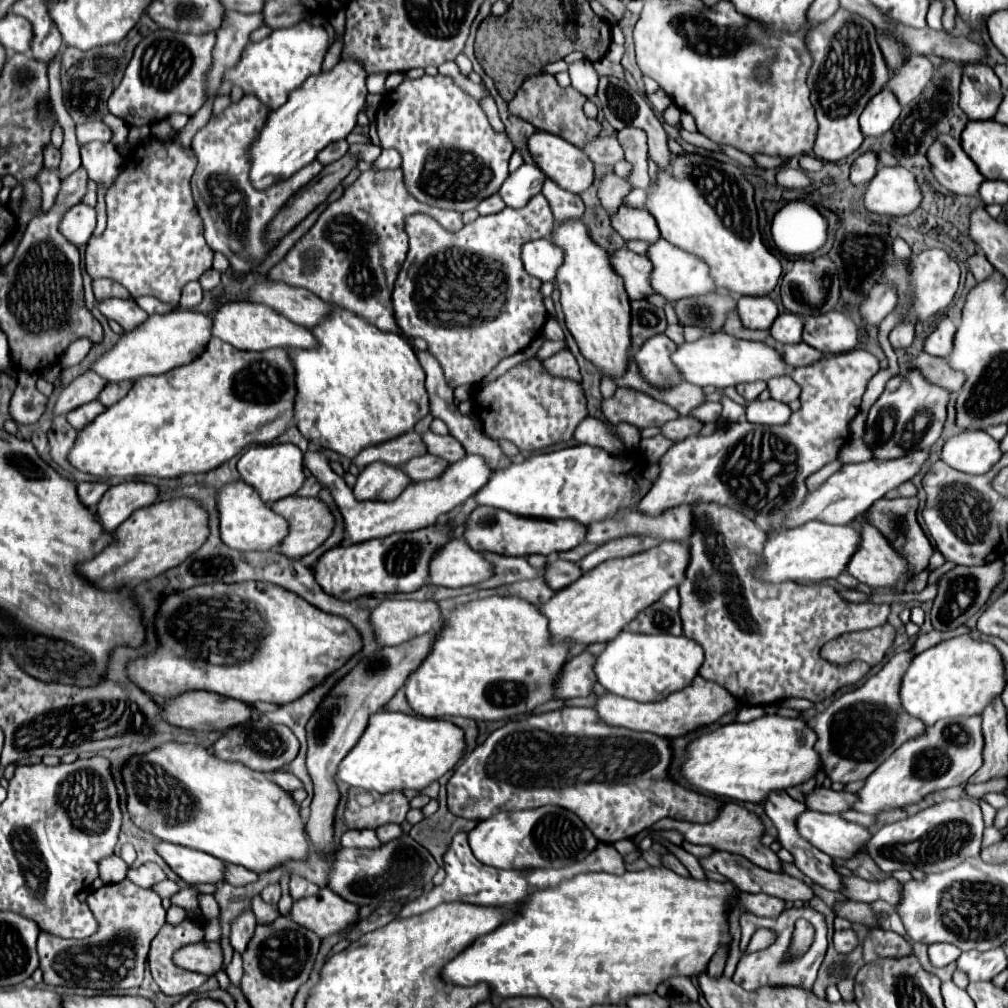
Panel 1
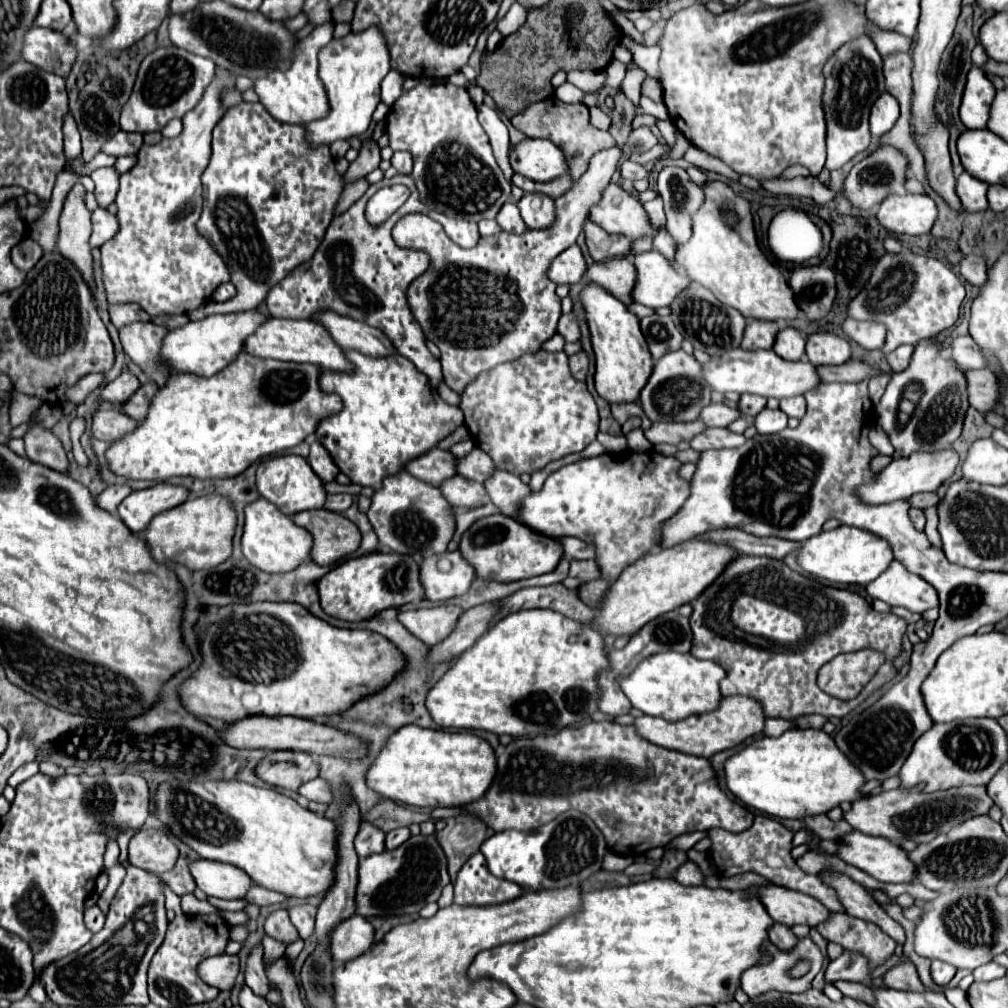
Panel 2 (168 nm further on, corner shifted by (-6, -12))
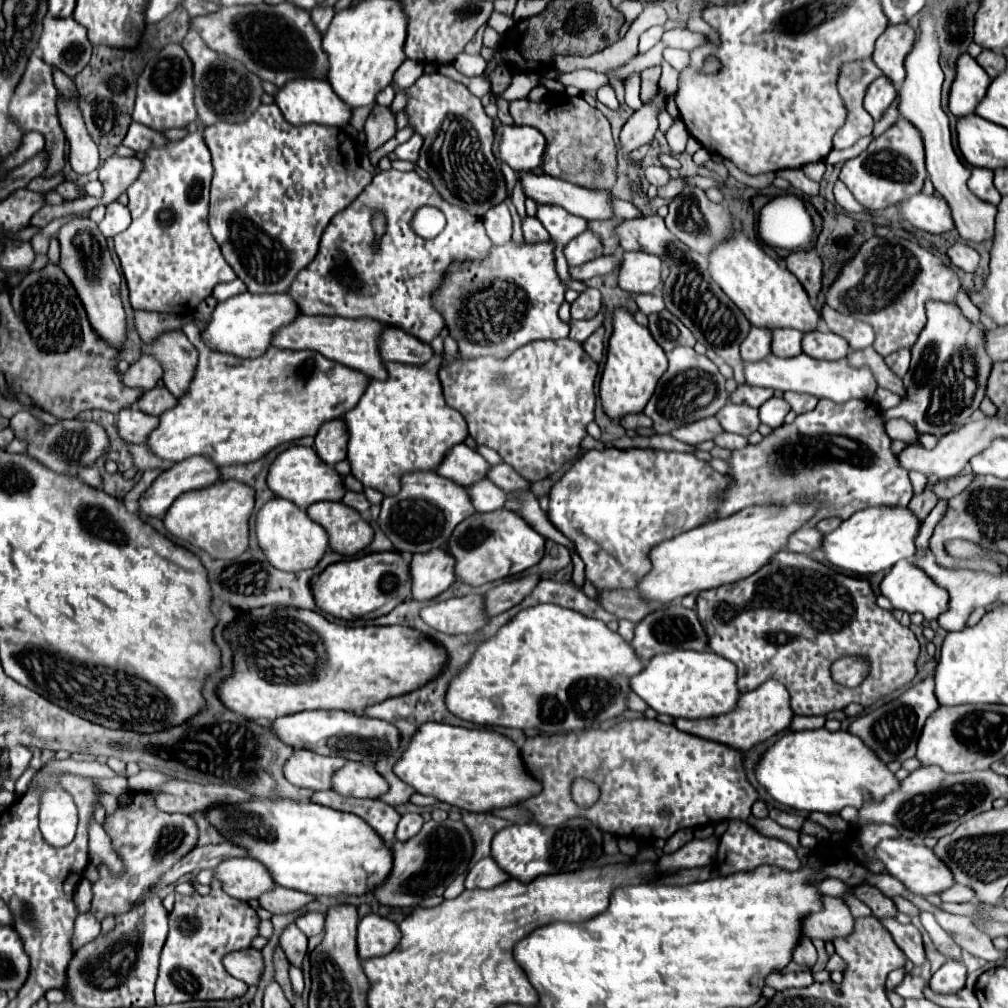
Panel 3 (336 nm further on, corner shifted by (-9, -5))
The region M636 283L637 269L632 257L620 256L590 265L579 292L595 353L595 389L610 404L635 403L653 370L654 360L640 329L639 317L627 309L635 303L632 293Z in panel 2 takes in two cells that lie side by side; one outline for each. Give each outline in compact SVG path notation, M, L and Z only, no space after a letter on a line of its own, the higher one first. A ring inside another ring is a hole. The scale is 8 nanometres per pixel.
M630 255L594 262L586 269L584 279L597 282L626 306L635 303L632 293L637 283L637 269Z
M583 279L579 297L595 353L594 385L597 393L610 404L635 403L640 398L640 391L651 376L654 365L645 336L640 329L639 317L597 282Z

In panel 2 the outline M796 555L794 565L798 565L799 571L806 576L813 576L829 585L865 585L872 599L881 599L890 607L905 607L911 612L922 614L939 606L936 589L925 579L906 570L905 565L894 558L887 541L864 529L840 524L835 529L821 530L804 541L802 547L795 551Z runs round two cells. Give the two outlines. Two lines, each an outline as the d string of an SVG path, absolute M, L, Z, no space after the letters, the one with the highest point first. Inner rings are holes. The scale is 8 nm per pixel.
M843 524L835 529L821 530L819 534L810 537L795 551L794 556L796 555L794 565L799 566L801 573L818 578L829 585L846 583L867 586L888 570L894 558L893 550L887 541L864 529Z
M896 558L888 570L867 584L865 589L872 599L881 599L890 607L905 607L917 614L939 606L936 589L925 579L906 570Z

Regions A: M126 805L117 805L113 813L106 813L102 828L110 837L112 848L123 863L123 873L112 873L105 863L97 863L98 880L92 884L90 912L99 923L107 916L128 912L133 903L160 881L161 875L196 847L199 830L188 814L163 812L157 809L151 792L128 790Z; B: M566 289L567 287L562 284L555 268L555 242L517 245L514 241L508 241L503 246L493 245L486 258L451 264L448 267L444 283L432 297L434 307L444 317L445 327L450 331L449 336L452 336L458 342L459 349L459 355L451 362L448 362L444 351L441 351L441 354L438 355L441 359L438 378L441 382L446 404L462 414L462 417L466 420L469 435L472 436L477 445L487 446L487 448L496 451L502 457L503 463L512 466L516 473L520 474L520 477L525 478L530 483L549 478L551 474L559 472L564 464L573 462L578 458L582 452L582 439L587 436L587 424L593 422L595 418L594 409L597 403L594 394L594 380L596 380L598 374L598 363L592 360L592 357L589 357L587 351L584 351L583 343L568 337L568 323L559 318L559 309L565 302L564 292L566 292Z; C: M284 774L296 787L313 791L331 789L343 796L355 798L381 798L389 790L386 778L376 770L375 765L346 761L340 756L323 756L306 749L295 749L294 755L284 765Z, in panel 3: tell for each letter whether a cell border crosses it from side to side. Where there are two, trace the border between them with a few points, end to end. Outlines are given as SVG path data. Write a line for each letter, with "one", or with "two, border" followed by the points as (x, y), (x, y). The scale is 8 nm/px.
A: one
B: two, border (567, 337), (535, 339), (521, 345), (505, 357), (480, 355), (465, 358), (459, 355)
C: two, border (347, 761), (332, 775), (331, 788)

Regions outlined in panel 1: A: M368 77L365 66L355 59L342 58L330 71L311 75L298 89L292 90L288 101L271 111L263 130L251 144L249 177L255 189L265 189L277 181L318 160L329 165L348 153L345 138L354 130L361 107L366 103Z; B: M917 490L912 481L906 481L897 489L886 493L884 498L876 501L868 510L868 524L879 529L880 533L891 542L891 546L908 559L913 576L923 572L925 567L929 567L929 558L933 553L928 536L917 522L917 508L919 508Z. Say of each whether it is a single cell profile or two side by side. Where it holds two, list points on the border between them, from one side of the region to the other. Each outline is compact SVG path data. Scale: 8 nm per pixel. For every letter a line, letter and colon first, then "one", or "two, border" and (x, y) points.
A: two, border (344, 139), (333, 140), (327, 144), (316, 155), (316, 159)
B: two, border (916, 496), (900, 497), (885, 497)

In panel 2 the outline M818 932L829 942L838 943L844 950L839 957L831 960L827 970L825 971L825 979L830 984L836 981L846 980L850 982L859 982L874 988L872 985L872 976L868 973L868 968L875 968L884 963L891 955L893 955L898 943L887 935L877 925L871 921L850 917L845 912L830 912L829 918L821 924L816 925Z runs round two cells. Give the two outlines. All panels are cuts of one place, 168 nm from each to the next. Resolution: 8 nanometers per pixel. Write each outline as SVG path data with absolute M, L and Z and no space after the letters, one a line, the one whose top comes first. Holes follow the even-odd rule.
M830 912L829 918L816 927L827 941L864 955L870 968L884 963L898 944L871 921L850 917L845 912Z
M844 950L839 957L831 960L825 971L825 979L830 984L846 980L859 982L874 988L872 976L868 973L868 960L858 951Z

